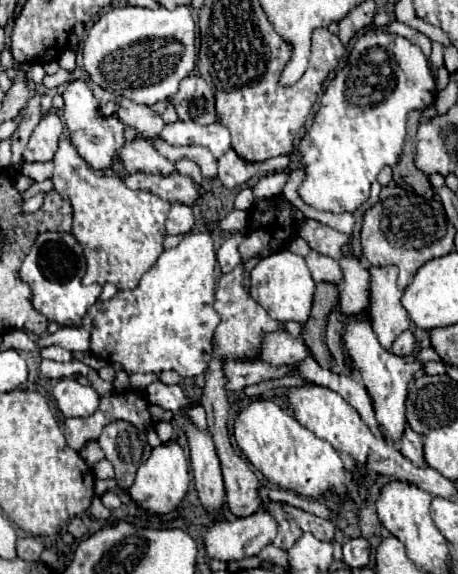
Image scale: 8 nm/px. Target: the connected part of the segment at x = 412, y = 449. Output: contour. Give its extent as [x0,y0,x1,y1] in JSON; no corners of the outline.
[400,424,426,466]

